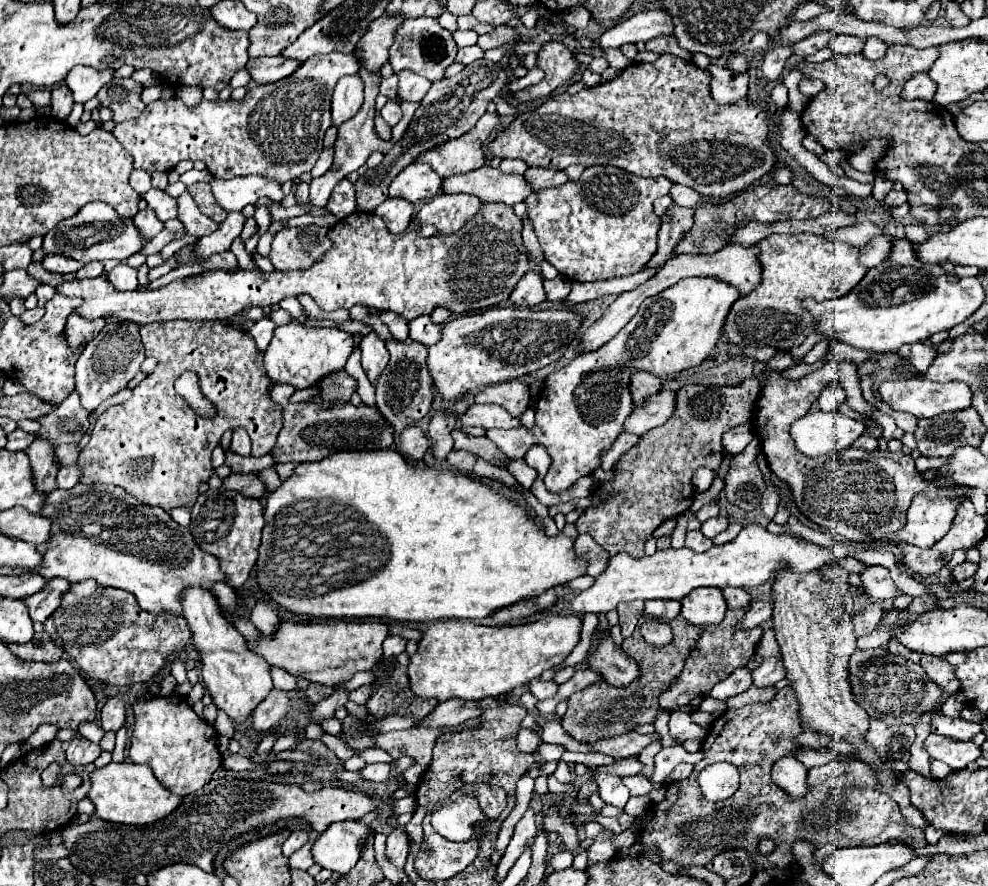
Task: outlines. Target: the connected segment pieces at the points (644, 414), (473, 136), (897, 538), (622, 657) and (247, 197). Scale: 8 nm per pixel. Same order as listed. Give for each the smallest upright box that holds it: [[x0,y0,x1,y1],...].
[[624,390,674,434],[416,113,502,178],[886,498,958,548],[588,636,640,688],[212,176,284,212]]

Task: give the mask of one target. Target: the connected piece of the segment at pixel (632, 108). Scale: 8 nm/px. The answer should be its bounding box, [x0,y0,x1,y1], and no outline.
[484,54,774,200]

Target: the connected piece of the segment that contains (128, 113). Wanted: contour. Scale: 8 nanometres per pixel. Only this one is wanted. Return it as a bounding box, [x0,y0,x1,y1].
[96,78,144,122]

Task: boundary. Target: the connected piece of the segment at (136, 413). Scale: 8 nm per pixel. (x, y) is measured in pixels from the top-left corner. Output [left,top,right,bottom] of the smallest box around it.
[76,320,282,512]

